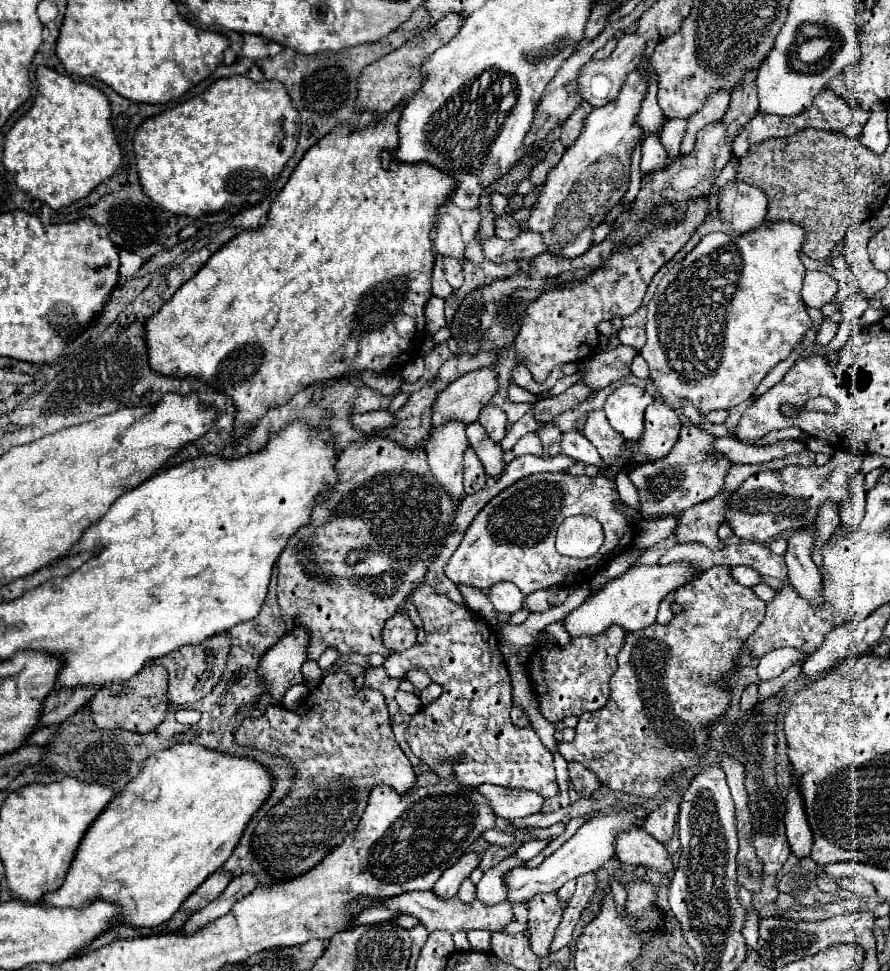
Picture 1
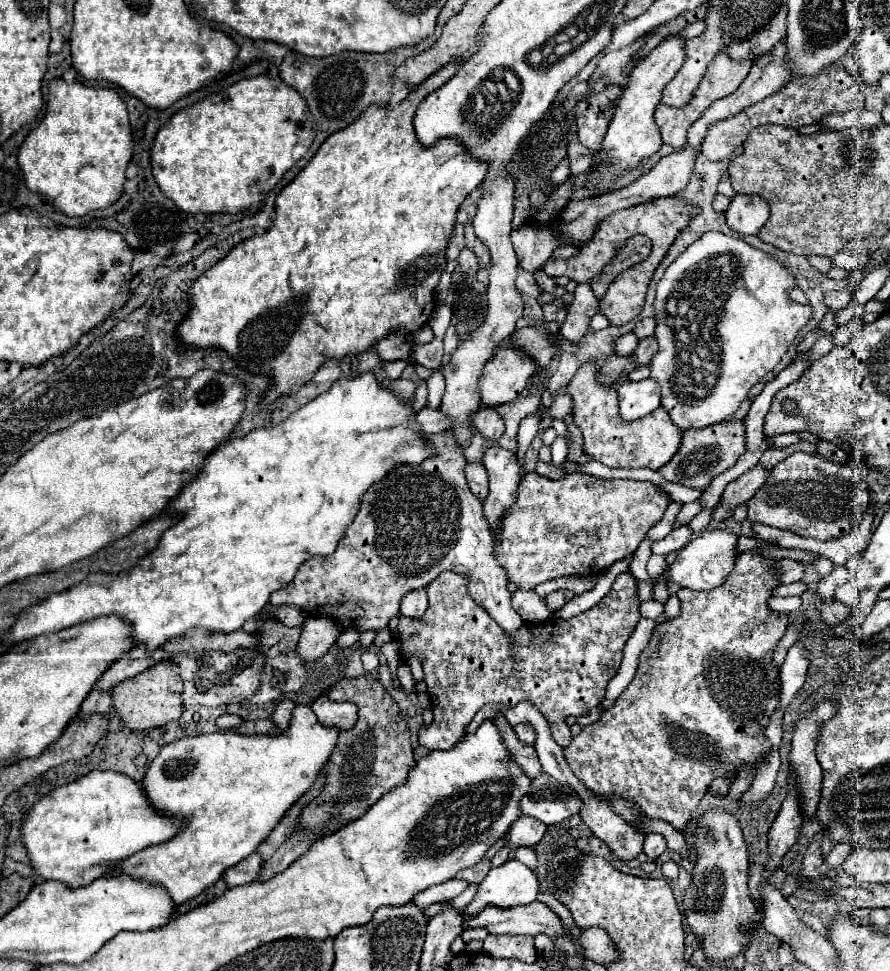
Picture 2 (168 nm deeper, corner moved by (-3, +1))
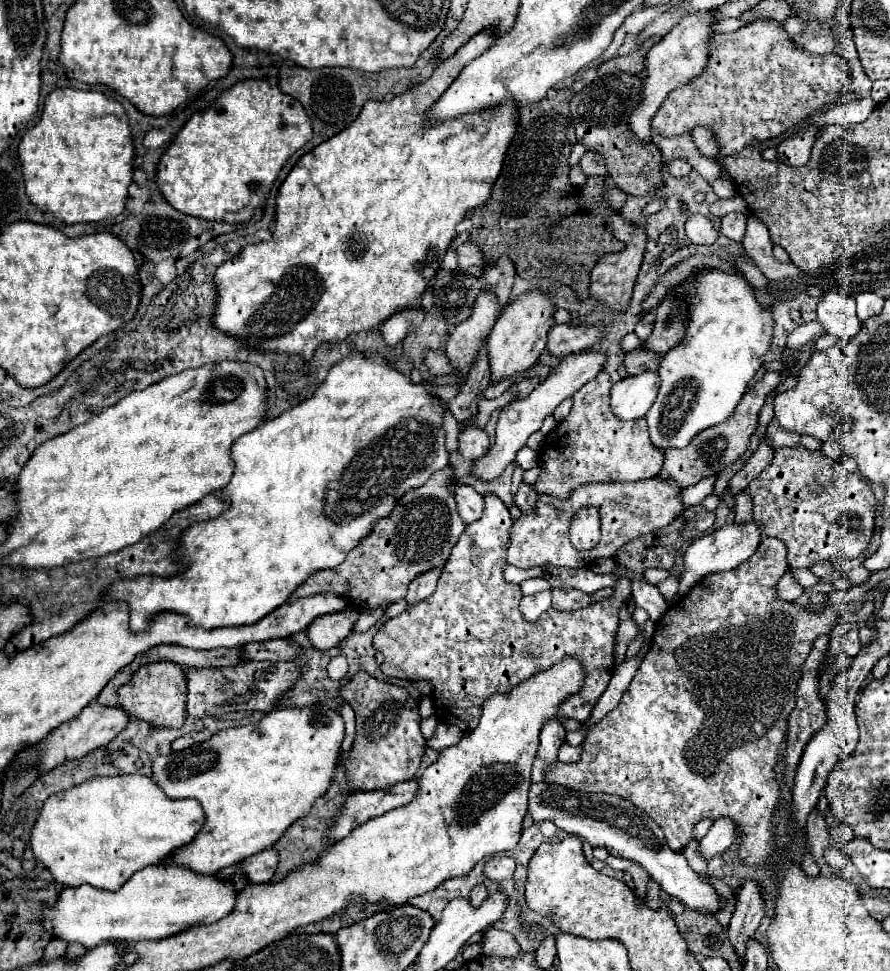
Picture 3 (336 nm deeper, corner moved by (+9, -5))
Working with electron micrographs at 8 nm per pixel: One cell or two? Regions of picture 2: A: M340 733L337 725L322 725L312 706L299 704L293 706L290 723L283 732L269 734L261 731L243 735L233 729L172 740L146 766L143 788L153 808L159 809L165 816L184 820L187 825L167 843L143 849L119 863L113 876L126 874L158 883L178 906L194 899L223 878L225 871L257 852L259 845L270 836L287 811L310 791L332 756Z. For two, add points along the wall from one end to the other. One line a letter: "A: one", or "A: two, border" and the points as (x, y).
A: one

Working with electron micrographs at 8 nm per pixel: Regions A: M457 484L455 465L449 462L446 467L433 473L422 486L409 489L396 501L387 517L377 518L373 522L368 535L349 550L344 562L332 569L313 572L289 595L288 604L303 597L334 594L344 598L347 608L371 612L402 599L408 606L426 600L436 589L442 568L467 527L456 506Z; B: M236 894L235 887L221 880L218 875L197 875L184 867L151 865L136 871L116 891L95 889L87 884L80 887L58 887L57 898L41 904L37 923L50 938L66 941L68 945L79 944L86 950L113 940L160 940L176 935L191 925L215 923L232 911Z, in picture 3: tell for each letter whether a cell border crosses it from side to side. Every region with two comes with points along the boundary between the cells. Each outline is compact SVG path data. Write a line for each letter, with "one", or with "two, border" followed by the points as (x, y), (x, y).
A: two, border (441, 568), (431, 568), (417, 576), (407, 586), (404, 598)
B: one

